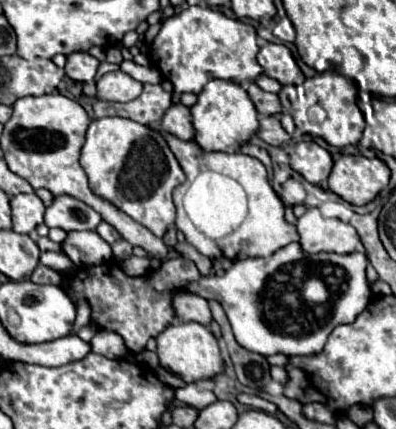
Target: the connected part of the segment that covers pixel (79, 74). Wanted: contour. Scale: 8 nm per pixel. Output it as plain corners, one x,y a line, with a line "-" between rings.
74,51
66,57
66,65
64,65
64,71
70,79
74,81
82,81
82,83
88,83
94,79
96,75
96,69
98,69
98,59
92,57
90,53
82,53
82,51

